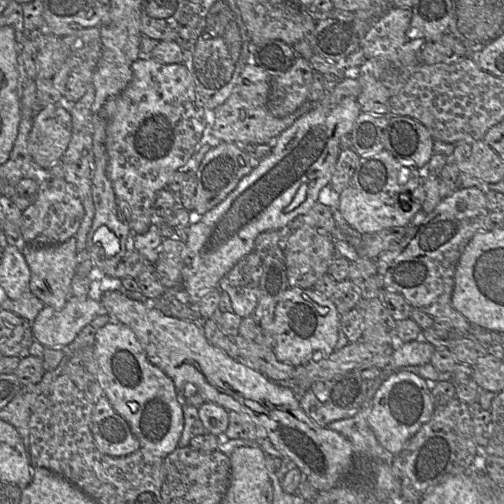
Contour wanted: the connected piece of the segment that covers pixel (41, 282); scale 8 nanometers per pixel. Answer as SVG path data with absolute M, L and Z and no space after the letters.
M70 237L63 243L53 246L31 246L19 243L30 269L29 291L38 297L45 306L62 309L71 295L71 281L76 268L76 238Z

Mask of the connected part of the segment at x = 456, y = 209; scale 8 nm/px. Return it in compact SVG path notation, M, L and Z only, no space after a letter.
M476 187L457 189L443 198L430 214L420 210L410 222L406 237L395 248L384 251L375 259L382 279L382 289L398 292L413 308L418 308L433 318L447 319L458 332L468 332L472 327L478 326L459 313L452 306L451 299L459 258L476 233L489 230L489 213L486 193Z

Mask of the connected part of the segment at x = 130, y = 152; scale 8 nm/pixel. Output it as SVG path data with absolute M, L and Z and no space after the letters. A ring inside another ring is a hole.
M143 56L132 64L132 79L118 95L109 98L101 111L106 122L106 174L112 183L117 214L133 235L143 234L152 224L152 207L159 190L166 188L171 176L183 168L199 148L201 139L208 138L208 110L200 101L188 69L181 64L163 64Z

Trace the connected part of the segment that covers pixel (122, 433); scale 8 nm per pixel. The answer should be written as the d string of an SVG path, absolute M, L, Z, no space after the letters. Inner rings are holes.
M105 395L94 405L91 432L97 449L111 457L123 457L141 448L126 420L112 407Z

